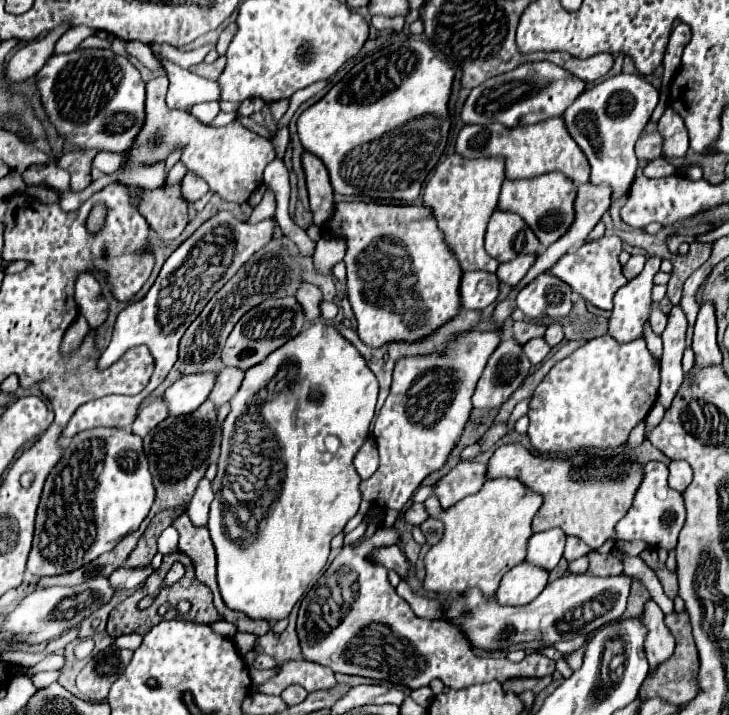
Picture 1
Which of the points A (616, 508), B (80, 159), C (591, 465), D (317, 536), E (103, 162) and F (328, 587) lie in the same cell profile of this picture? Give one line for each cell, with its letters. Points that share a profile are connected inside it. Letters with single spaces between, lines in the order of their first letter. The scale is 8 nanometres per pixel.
A C
B
D
E
F

